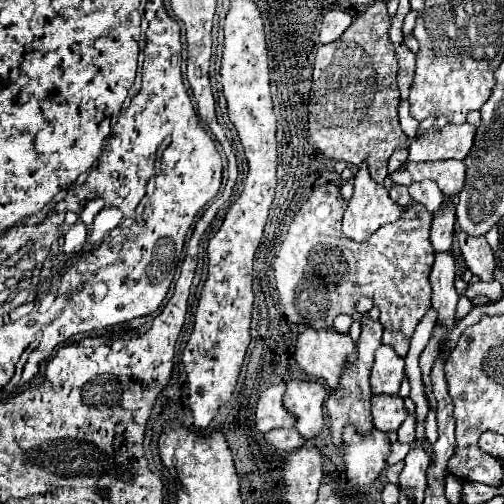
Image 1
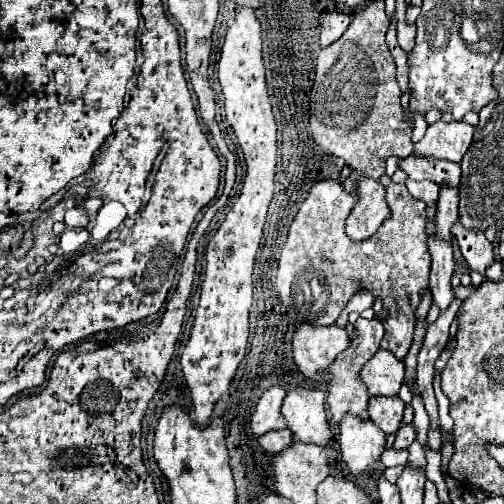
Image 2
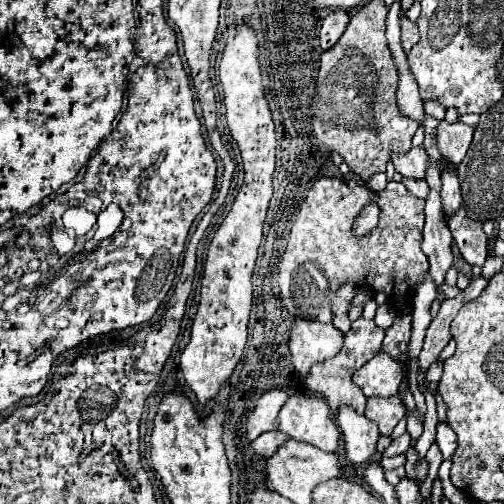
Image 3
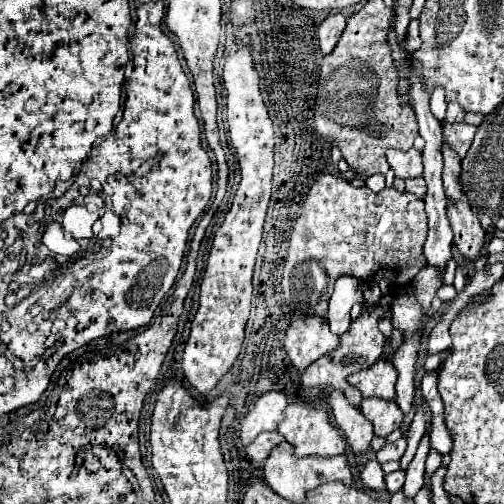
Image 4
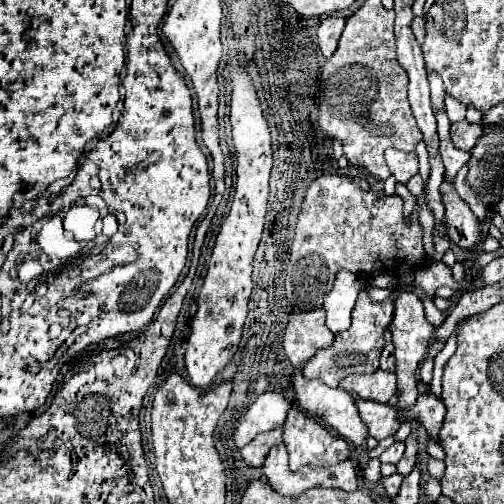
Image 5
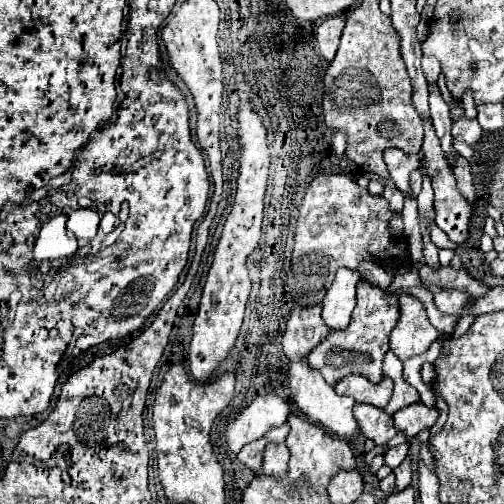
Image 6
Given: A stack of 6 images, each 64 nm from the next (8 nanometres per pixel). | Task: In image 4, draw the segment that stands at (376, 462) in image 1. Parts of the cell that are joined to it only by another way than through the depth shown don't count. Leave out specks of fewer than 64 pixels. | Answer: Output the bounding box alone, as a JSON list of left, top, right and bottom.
[324,392,374,456]

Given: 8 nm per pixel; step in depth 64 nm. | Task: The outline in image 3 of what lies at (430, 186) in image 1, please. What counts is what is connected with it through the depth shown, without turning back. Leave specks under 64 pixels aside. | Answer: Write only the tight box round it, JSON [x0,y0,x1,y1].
[402,180,430,200]

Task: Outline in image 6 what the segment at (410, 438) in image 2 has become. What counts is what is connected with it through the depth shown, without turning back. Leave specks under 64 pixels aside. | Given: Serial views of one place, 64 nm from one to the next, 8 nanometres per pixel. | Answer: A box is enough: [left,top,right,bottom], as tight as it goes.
[384,444,408,468]

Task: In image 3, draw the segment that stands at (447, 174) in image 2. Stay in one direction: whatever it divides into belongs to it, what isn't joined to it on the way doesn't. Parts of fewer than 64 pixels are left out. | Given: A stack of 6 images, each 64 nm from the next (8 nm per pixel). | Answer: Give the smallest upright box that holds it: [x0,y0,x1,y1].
[392,148,428,178]

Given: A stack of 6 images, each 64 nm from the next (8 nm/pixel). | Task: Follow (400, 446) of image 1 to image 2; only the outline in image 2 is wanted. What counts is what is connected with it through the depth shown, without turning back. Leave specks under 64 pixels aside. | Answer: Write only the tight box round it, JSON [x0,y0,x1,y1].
[380,448,408,466]

